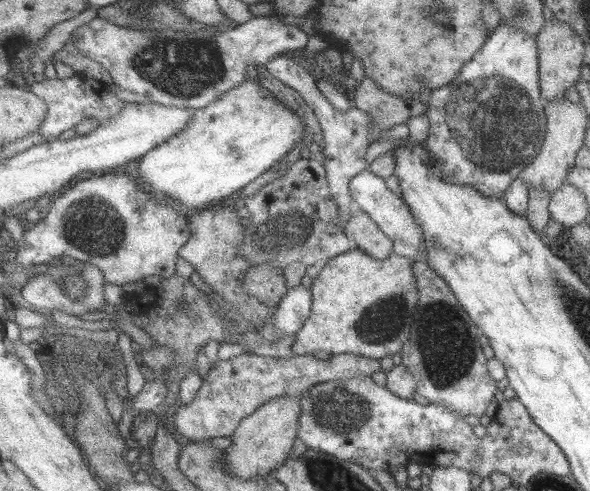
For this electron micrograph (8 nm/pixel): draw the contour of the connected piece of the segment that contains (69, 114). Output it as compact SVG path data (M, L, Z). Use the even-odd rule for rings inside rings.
M82 73L69 74L64 79L57 76L54 79L48 78L41 83L34 83L30 89L49 106L48 118L38 130L38 133L45 135L47 142L56 139L64 131L75 128L84 119L95 119L100 125L106 124L108 120L120 116L128 106L128 101L120 99L110 83L102 83L100 79Z

